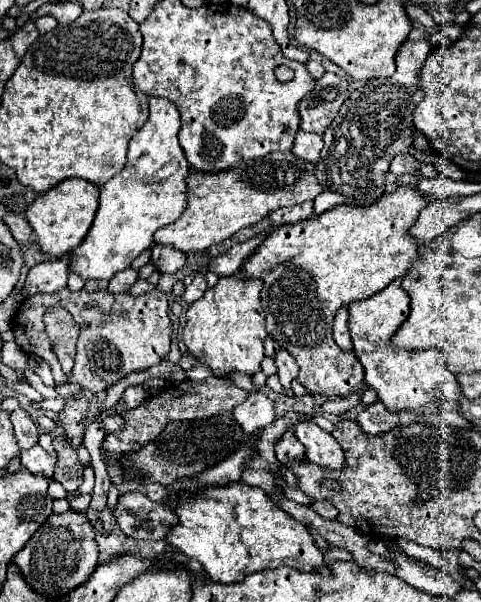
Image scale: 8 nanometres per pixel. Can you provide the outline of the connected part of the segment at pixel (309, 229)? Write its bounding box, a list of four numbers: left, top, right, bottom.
[243,184,429,396]

